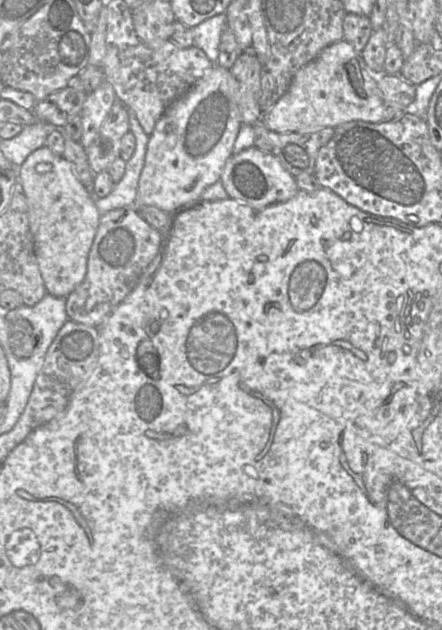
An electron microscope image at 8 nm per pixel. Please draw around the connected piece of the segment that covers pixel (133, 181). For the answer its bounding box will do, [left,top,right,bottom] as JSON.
[95,109,149,215]

